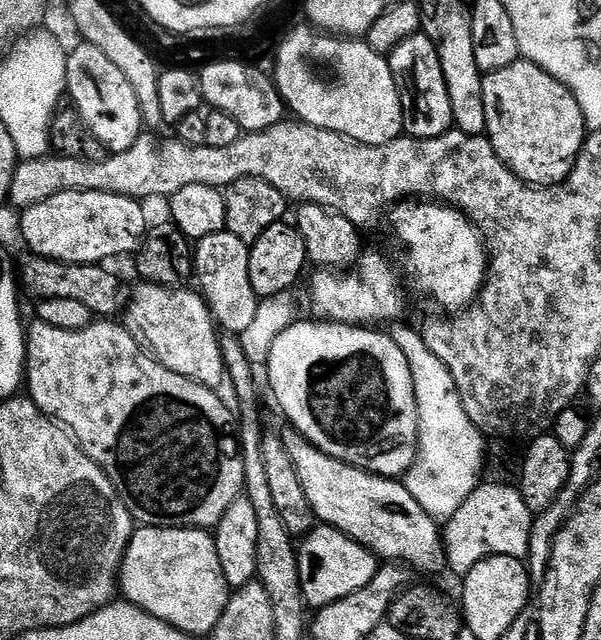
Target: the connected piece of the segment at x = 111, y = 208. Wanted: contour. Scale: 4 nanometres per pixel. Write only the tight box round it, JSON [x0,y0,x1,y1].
[21,190,149,265]

